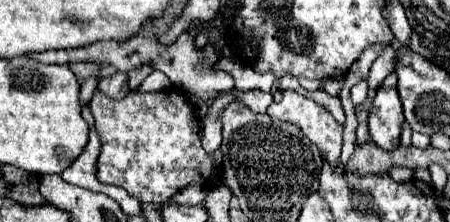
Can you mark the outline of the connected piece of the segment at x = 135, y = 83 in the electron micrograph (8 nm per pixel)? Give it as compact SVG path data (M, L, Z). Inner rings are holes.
M149 66L133 68L133 70L129 72L129 88L131 88L131 90L137 90L137 88L141 86L141 82L143 82L151 72L153 72L153 68L149 68Z

